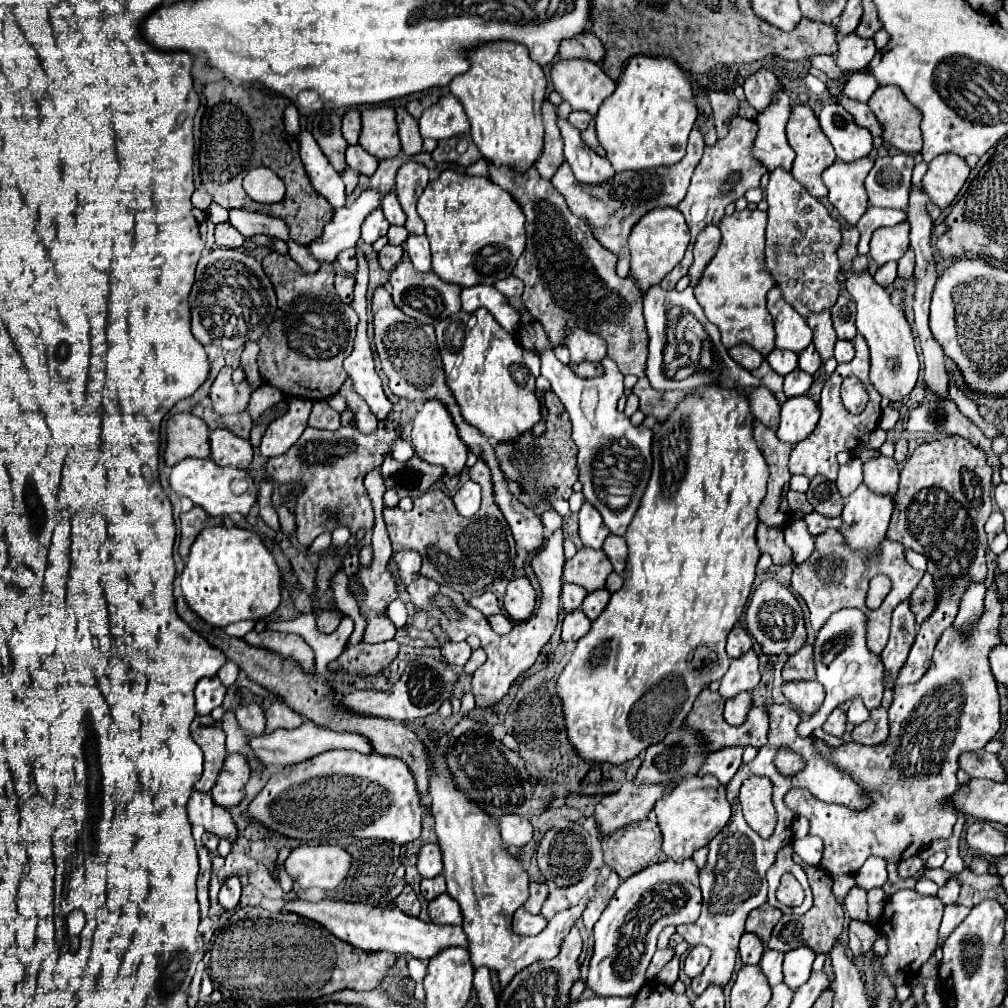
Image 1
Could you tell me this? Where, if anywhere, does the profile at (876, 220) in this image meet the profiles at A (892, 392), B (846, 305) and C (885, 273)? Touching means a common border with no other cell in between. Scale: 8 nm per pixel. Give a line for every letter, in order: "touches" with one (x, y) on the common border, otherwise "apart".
A: touches (858, 238)
B: apart
C: apart

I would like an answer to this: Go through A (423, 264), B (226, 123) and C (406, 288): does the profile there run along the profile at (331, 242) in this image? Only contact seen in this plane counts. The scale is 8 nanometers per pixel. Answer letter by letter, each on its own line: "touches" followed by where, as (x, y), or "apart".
A: apart
B: touches (322, 229)
C: apart

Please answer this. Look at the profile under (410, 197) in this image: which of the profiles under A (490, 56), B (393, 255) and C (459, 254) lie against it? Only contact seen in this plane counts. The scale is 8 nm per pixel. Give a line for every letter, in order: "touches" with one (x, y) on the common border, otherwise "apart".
A: apart
B: apart
C: touches (416, 208)

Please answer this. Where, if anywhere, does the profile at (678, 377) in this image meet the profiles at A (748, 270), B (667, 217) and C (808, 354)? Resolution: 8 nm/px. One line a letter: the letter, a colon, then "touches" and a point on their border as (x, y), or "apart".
A: touches (709, 320)
B: touches (650, 286)
C: apart

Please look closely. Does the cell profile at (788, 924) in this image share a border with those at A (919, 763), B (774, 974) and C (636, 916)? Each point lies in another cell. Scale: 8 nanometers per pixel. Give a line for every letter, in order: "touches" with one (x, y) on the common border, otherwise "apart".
A: touches (826, 871)
B: touches (775, 949)
C: apart

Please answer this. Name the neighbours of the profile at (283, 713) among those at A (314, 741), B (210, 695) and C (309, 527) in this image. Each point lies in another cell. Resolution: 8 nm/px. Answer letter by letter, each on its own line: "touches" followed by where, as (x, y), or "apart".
A: touches (285, 728)
B: apart
C: apart

